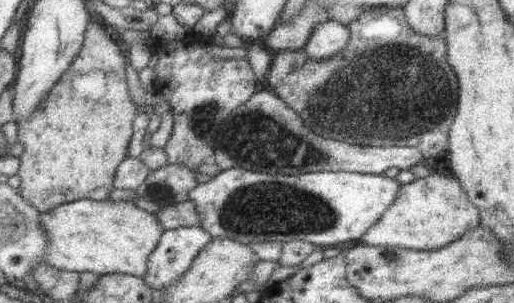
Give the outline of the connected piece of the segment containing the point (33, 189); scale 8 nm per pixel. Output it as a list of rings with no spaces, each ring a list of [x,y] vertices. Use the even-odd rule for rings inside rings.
[[[92,22],[88,26],[83,49],[72,67],[46,94],[34,114],[29,118],[16,119],[18,141],[25,147],[20,157],[22,163],[18,173],[22,179],[20,191],[22,198],[40,213],[80,199],[110,201],[109,195],[116,189],[114,180],[117,167],[127,157],[127,145],[132,135],[131,123],[137,116],[126,89],[126,57],[120,51],[121,45],[118,36],[115,36],[109,26]]]

